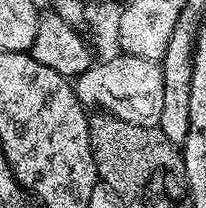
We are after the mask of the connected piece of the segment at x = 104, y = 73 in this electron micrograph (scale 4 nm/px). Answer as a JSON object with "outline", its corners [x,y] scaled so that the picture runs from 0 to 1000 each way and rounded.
{"outline":[[[563,255],[549,284],[481,303],[427,322],[417,351],[364,365],[369,490],[417,524],[481,524],[650,601],[772,611],[786,563],[786,332],[772,298]]]}

